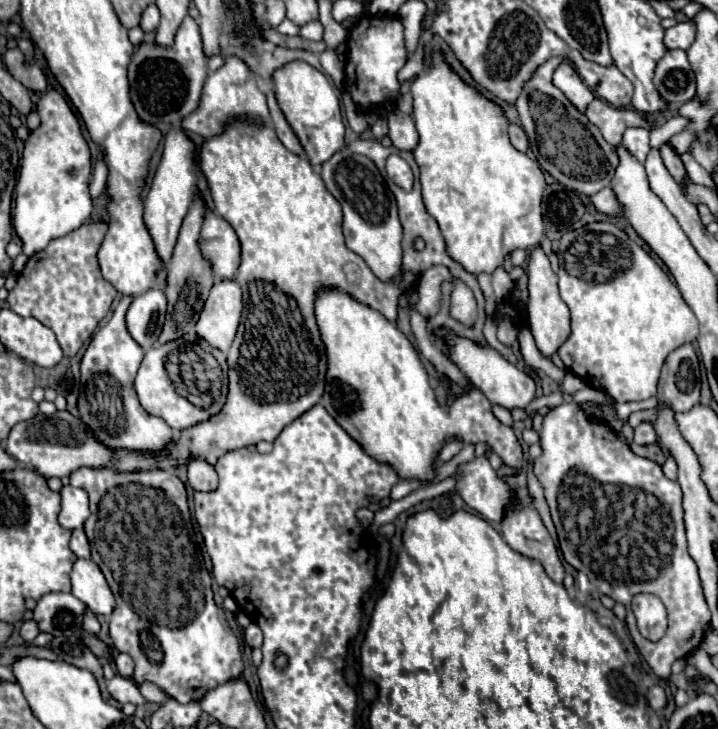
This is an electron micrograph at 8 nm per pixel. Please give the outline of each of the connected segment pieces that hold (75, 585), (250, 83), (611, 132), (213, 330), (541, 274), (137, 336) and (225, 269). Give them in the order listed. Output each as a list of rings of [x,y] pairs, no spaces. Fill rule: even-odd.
[[[76,560],[72,570],[72,594],[94,614],[108,616],[114,608],[114,596],[104,580],[104,574],[92,560]]]
[[[232,56],[232,58],[226,58],[226,64],[220,70],[216,70],[206,78],[200,106],[196,112],[192,112],[182,120],[182,128],[186,132],[212,138],[226,132],[226,128],[234,122],[250,122],[256,126],[264,126],[264,124],[270,124],[270,114],[266,106],[266,96],[258,88],[256,74],[242,60]]]
[[[594,98],[586,112],[588,120],[600,128],[602,136],[606,142],[610,144],[618,144],[622,140],[622,134],[626,128],[630,126],[644,126],[644,128],[650,128],[650,120],[634,110],[620,110],[620,108],[614,108],[598,98]]]
[[[218,280],[196,322],[196,334],[214,348],[226,352],[236,336],[244,310],[240,284],[234,280]]]
[[[540,248],[530,252],[530,262],[528,262],[526,274],[528,274],[528,292],[530,292],[528,310],[526,310],[528,312],[528,326],[532,330],[532,336],[536,340],[540,354],[544,358],[552,358],[552,354],[556,354],[560,350],[560,344],[564,344],[564,340],[568,340],[568,332],[570,332],[568,306],[560,300],[556,274],[552,272],[550,262]]]
[[[148,290],[132,300],[126,312],[126,328],[132,340],[140,344],[140,348],[150,350],[158,344],[158,336],[164,326],[166,316],[166,298],[162,290]]]
[[[208,210],[204,218],[200,248],[212,262],[218,278],[234,278],[236,268],[240,266],[240,240],[232,226],[212,210]]]

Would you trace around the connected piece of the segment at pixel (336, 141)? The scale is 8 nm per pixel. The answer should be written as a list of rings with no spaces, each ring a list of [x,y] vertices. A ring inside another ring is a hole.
[[[290,62],[276,70],[276,100],[284,112],[288,124],[296,132],[312,166],[320,166],[330,160],[344,146],[344,122],[340,114],[340,100],[328,84],[326,76],[306,62]]]

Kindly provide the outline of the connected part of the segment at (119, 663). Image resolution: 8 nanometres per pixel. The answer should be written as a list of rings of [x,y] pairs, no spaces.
[[[120,652],[120,654],[116,656],[114,664],[116,664],[116,668],[118,668],[118,674],[122,674],[122,676],[126,676],[126,678],[132,676],[132,672],[134,672],[134,660],[132,660],[128,654]]]

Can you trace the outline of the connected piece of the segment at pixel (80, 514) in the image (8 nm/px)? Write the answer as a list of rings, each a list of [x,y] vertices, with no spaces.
[[[64,486],[60,494],[62,494],[62,510],[58,514],[58,522],[68,530],[82,528],[86,518],[90,516],[88,494],[82,488],[72,486]]]

